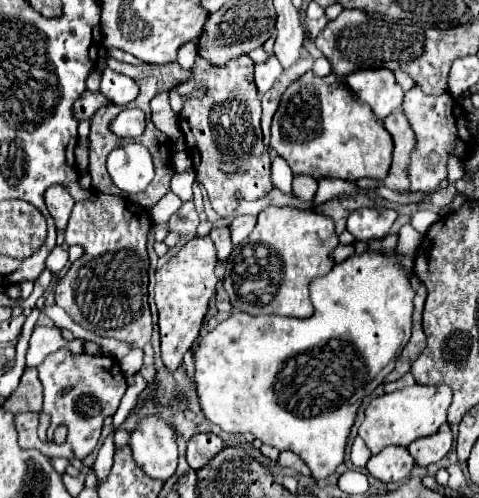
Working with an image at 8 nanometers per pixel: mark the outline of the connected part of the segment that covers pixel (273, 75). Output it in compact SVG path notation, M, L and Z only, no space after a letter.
M270 56L262 64L254 64L254 80L256 80L258 92L260 94L268 92L272 88L272 84L276 82L276 78L280 76L280 72L282 72L282 66L274 56Z

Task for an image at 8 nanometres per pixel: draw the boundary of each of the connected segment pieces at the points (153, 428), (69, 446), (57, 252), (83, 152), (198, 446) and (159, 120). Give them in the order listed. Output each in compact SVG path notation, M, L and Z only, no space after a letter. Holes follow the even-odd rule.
M146 416L128 440L136 466L150 478L166 482L178 468L176 428L160 416Z
M60 348L52 354L48 354L44 358L44 362L38 366L38 378L44 386L44 406L42 406L42 410L52 416L52 424L50 424L50 430L48 430L48 440L42 442L36 434L38 412L26 412L26 414L16 416L16 430L18 430L20 446L22 448L36 448L48 458L60 456L60 458L66 458L66 460L74 460L74 458L84 460L98 444L104 418L112 416L116 412L116 408L120 404L120 398L126 392L126 380L124 380L124 374L122 374L118 362L104 356L104 354L76 356L68 348ZM66 386L72 388L72 392L68 392L68 414L60 414L62 402L64 402L64 396L66 396L66 394L62 394L62 388L66 388ZM58 426L68 428L66 442L62 442L62 444L52 442L52 432Z
M55 247L46 260L46 267L52 274L59 273L68 263L68 251L62 247Z
M80 140L76 146L76 166L80 174L88 172L88 140Z
M196 434L188 442L186 460L192 470L198 470L198 468L204 468L222 448L224 448L224 442L216 434Z
M161 92L150 102L151 120L158 130L162 130L170 140L182 138L182 132L176 124L176 116L170 106L169 93Z

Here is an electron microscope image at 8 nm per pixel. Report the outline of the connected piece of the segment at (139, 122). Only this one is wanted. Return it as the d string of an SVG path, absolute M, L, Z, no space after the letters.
M126 108L112 121L110 130L118 136L140 136L144 132L144 112Z

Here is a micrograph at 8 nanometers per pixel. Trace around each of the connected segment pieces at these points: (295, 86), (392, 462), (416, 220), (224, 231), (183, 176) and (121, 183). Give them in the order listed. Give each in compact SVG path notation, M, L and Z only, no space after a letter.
M312 70L304 72L284 90L280 106L272 118L270 148L288 162L294 176L310 174L316 180L320 180L322 176L330 176L348 182L356 182L360 178L382 180L390 172L392 146L394 144L390 132L382 128L380 122L376 122L374 112L362 100L352 96L344 80L334 74L316 76Z
M384 448L366 464L368 472L382 482L400 482L410 476L414 460L406 448Z
M428 210L417 211L411 216L410 224L421 235L425 235L429 227L440 218L439 214Z
M222 226L222 228L214 228L214 230L210 230L208 236L212 238L212 242L214 242L216 250L218 250L218 258L220 258L220 260L226 260L226 256L232 252L230 230L228 230L226 226Z
M194 170L176 172L172 176L170 188L182 202L188 202L188 200L192 200L192 184L194 184L194 180L196 180L196 172Z
M139 143L115 148L106 167L114 185L130 194L142 192L155 174L150 152Z

